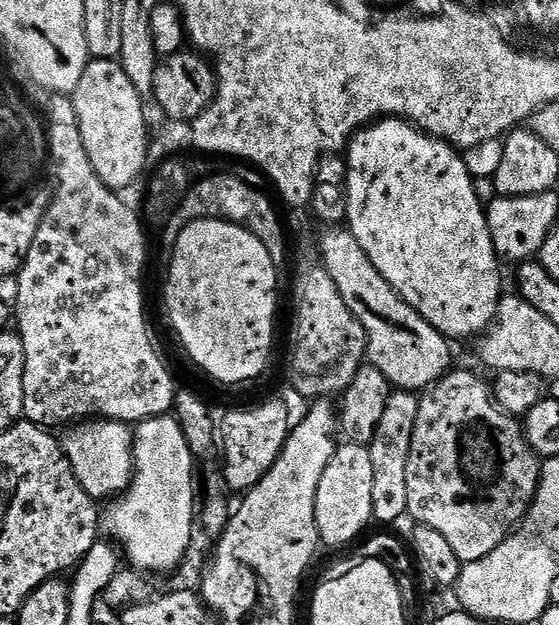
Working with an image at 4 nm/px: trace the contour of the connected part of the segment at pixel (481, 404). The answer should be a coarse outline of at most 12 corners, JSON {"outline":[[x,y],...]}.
{"outline":[[486,383],[422,392],[407,515],[460,563],[503,543],[540,456]]}

